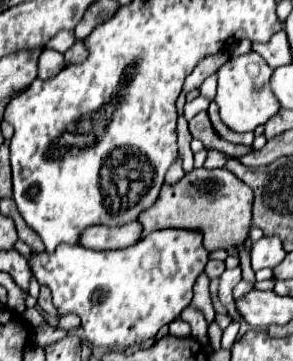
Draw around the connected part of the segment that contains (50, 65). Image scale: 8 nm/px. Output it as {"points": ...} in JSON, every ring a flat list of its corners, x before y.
{"points":[[46,49,46,51,42,51,42,55,40,55,40,59,38,59,38,75,44,79,48,79,48,77,52,77,52,75,56,75,60,69,64,67,64,57,58,53,58,51,54,51,54,49]]}

